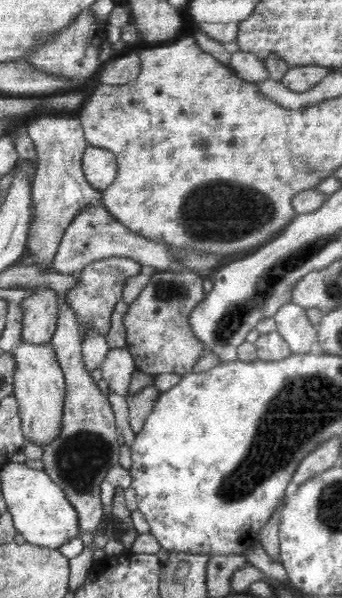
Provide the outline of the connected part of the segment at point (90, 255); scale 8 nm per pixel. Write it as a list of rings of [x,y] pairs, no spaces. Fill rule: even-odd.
[[[92,203],[80,211],[66,228],[56,250],[53,268],[59,273],[74,274],[95,260],[111,256],[128,257],[142,265],[153,266],[157,271],[172,270],[172,251],[165,243],[157,243],[132,232],[98,203]]]

